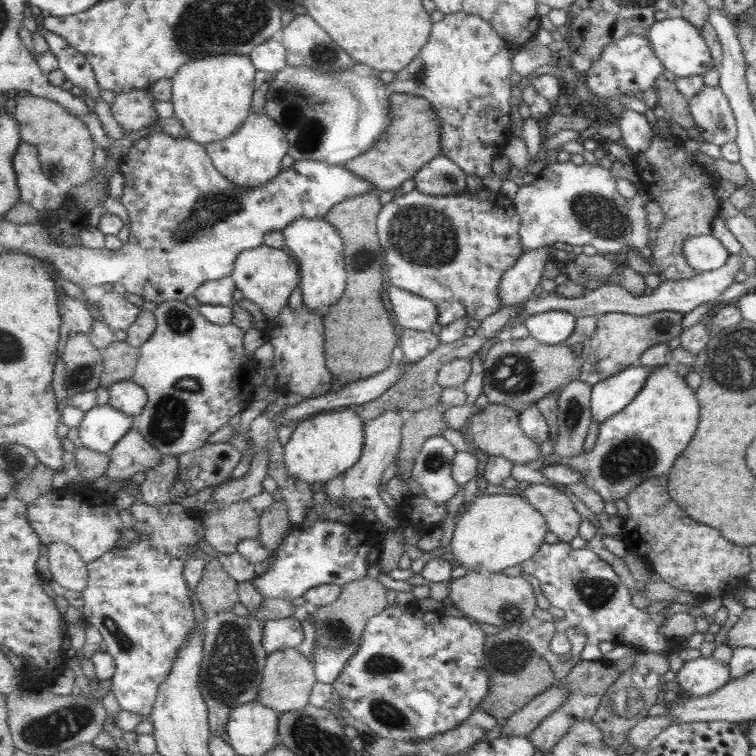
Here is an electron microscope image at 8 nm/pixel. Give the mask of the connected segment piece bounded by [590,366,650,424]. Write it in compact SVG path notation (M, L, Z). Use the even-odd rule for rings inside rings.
M629 367L597 382L590 388L592 421L604 423L625 407L641 391L650 374L649 368Z

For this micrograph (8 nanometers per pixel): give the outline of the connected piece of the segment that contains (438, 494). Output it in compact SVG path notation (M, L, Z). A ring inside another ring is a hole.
M443 436L429 438L412 463L413 480L421 486L424 496L444 506L457 496L461 485L453 478L453 462L458 453Z

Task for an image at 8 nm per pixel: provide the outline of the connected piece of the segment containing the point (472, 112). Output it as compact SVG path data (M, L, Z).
M458 12L457 14L448 14L444 18L434 24L432 31L431 42L423 47L421 54L407 68L400 70L395 74L395 79L387 84L391 92L402 92L407 94L419 95L429 101L433 105L433 109L439 113L441 117L441 146L443 151L441 154L454 160L461 169L471 175L486 177L493 170L493 158L495 156L503 156L505 147L509 143L509 139L513 136L511 130L511 74L513 74L513 60L516 54L513 54L513 49L505 44L504 39L497 33L493 26L483 17L471 15L468 12Z

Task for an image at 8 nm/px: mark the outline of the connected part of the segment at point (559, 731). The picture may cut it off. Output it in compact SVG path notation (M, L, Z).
M603 658L595 660L579 659L565 677L556 681L557 688L563 688L567 695L563 703L555 708L555 711L541 719L541 724L529 734L530 740L541 752L552 750L553 746L559 742L561 736L565 734L577 722L581 720L590 720L593 716L603 692L615 682L620 675L619 669L611 661Z

